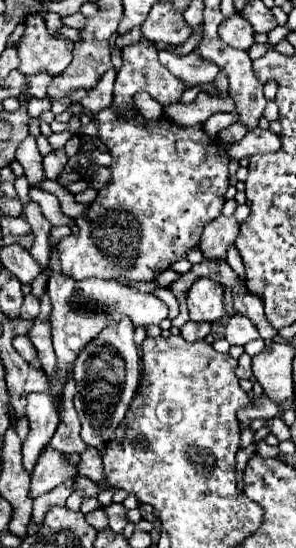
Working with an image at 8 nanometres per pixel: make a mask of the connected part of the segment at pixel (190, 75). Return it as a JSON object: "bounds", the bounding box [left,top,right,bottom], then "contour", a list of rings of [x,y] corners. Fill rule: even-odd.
{"bounds":[159,52,219,86],"contour":[[[159,52],[159,60],[167,70],[171,70],[187,86],[205,86],[207,82],[213,82],[219,72],[219,68],[215,68],[215,64],[211,64],[209,60],[203,60],[201,56],[195,56],[195,52],[191,52],[187,56]]]}

